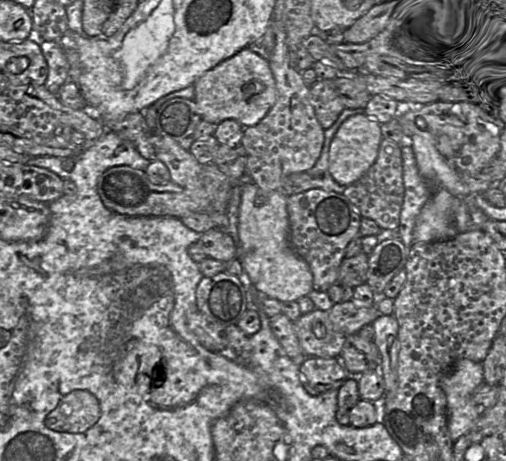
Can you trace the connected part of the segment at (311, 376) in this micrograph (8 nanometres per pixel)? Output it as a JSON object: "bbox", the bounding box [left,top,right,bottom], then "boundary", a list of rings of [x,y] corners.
{"bbox":[299,357,349,393],"boundary":[[[307,357],[299,366],[304,382],[315,387],[320,393],[339,389],[349,378],[340,357],[337,358],[318,358]]]}

